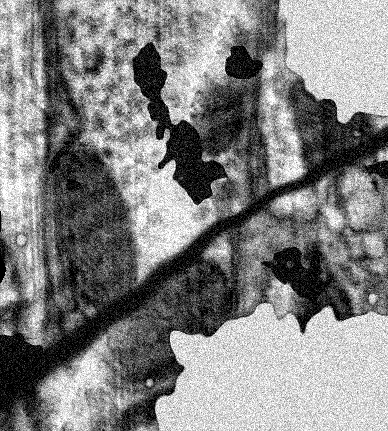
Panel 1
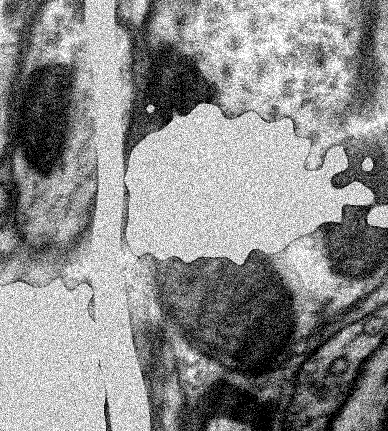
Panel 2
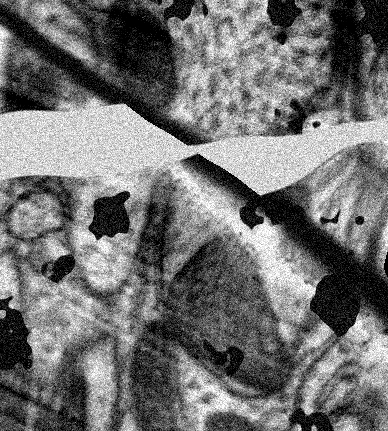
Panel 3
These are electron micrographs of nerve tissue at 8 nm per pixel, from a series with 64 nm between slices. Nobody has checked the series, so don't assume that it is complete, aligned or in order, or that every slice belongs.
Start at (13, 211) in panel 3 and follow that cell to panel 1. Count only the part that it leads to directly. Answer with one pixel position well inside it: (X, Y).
(358, 195)

